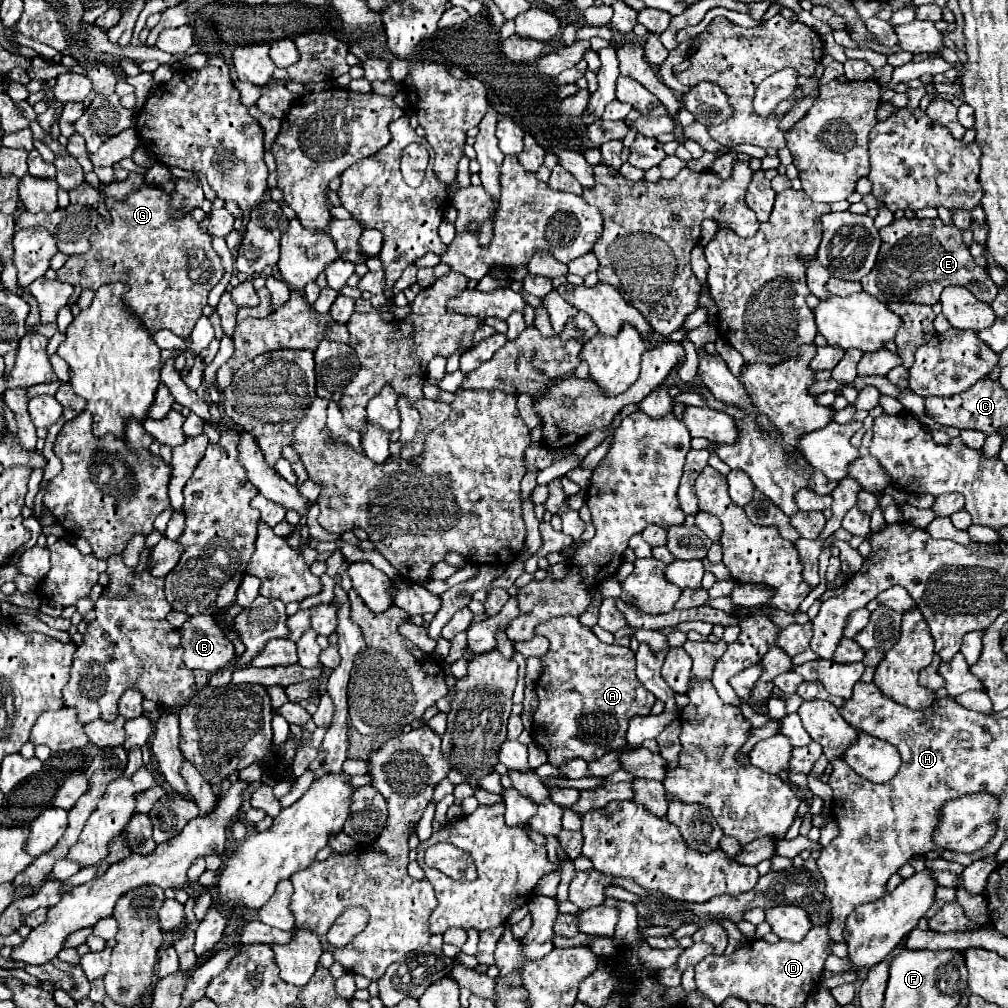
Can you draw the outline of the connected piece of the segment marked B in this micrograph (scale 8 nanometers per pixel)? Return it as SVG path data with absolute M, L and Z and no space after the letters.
M192 616L180 628L184 664L188 668L202 668L208 672L218 672L228 668L236 660L234 644L226 640L224 632L218 628L212 616Z

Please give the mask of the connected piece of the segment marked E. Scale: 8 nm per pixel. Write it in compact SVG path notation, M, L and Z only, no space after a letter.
M900 218L880 228L880 254L874 270L862 278L862 288L880 302L936 304L946 286L964 286L982 302L992 302L998 294L986 268L980 268L960 238L956 226L946 226L940 218Z

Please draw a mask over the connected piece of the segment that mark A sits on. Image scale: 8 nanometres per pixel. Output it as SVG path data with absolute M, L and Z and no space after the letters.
M562 616L544 622L536 628L536 634L546 636L550 642L548 654L542 656L544 674L536 682L536 694L540 704L532 724L532 730L536 726L536 744L546 750L548 762L552 766L560 766L562 762L568 762L572 758L584 758L586 762L590 762L594 758L600 758L602 754L608 754L610 750L626 748L626 730L630 718L650 714L656 702L654 694L650 694L636 678L634 652L618 644L600 642L590 628L582 626L578 618L573 616Z

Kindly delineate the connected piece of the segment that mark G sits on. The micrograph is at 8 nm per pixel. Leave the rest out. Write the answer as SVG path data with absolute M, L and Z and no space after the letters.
M148 184L120 202L106 198L106 206L114 222L98 222L98 234L90 238L92 248L86 254L70 256L56 272L56 280L94 292L102 284L124 282L128 286L122 298L124 304L144 320L150 332L168 328L176 336L188 338L202 316L208 292L224 276L220 256L212 248L212 238L200 230L190 214L170 218L170 194Z

